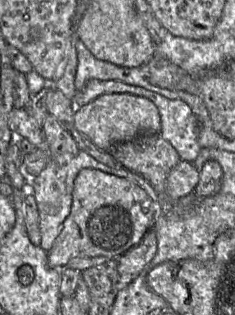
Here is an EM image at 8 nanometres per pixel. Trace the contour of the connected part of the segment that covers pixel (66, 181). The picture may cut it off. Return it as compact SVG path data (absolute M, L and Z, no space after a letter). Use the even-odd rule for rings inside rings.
M82 150L66 165L58 165L51 158L46 167L32 180L33 195L36 199L40 215L40 246L46 252L49 252L53 247L64 221L70 214L73 202L74 182L78 173L84 168L96 168L107 173L128 178L134 182L136 182L136 175L140 175L120 164L117 164L117 167L106 165Z

